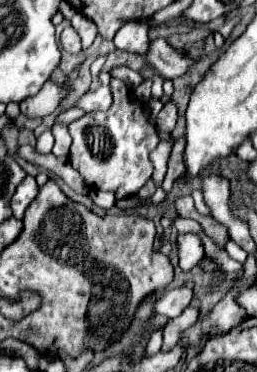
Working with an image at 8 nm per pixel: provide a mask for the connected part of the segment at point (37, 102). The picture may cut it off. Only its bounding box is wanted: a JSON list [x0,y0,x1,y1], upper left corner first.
[21,81,67,117]

